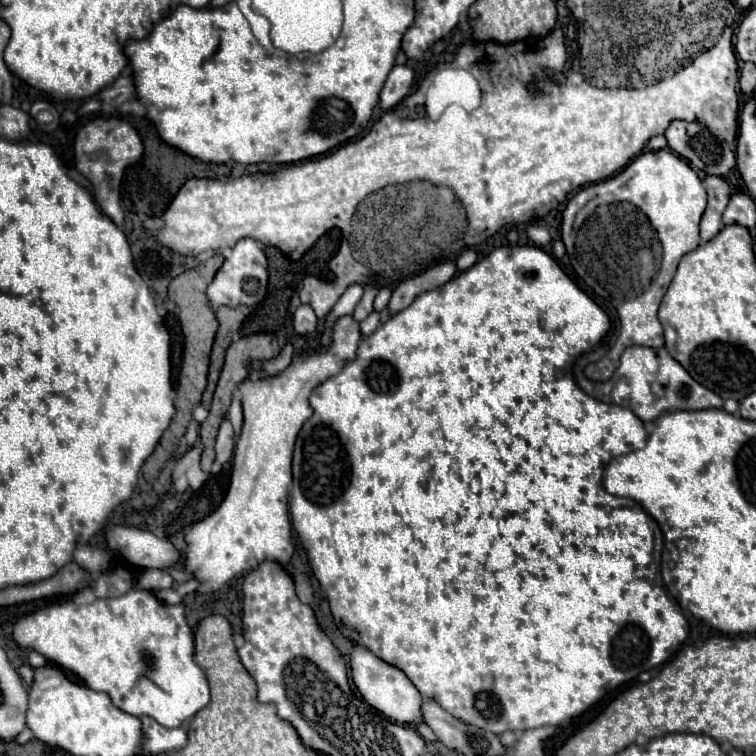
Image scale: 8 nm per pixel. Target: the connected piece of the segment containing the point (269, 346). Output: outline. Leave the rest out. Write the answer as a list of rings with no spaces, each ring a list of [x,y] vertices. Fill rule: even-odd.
[[[261,332],[261,334],[251,334],[251,336],[243,336],[239,340],[235,340],[229,348],[227,348],[227,356],[225,356],[225,366],[223,366],[223,372],[221,372],[221,378],[219,378],[219,384],[217,384],[217,390],[215,390],[215,396],[213,396],[213,404],[211,404],[211,412],[209,412],[209,418],[201,424],[201,440],[203,440],[203,458],[201,458],[201,466],[205,472],[211,470],[211,464],[215,460],[215,438],[217,438],[217,430],[219,430],[219,424],[221,420],[225,418],[225,410],[229,408],[231,404],[231,394],[235,390],[235,386],[247,376],[247,364],[249,360],[269,360],[273,356],[277,356],[281,352],[279,348],[279,342],[277,342],[277,336],[273,334],[267,334],[267,332]]]

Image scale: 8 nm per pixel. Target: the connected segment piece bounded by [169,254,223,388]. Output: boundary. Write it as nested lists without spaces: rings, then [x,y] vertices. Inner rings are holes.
[[[215,254],[203,266],[179,274],[169,284],[169,298],[181,310],[179,312],[179,320],[181,320],[181,328],[183,328],[183,336],[185,336],[185,358],[183,358],[185,364],[183,364],[183,374],[191,380],[191,384],[189,384],[191,388],[203,388],[205,382],[207,382],[209,352],[211,352],[213,338],[215,338],[215,332],[217,332],[217,320],[215,320],[215,312],[211,310],[209,300],[205,296],[205,288],[213,280],[213,274],[217,274],[221,262],[223,262],[223,256]]]

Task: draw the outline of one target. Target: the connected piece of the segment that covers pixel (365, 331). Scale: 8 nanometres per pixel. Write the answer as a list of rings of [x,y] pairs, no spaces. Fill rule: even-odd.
[[[371,312],[371,314],[361,322],[361,334],[363,334],[363,338],[369,336],[369,334],[379,326],[379,320],[381,320],[381,314],[379,314],[379,312]]]

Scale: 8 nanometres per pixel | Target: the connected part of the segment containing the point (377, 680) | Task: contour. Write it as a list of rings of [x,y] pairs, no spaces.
[[[355,646],[353,654],[351,654],[351,676],[353,676],[353,682],[355,682],[357,690],[365,698],[365,702],[371,704],[375,710],[383,712],[393,722],[397,722],[401,726],[405,726],[405,724],[415,726],[415,724],[423,722],[423,718],[421,718],[423,696],[399,668],[383,662],[381,658],[371,654],[363,646]]]

